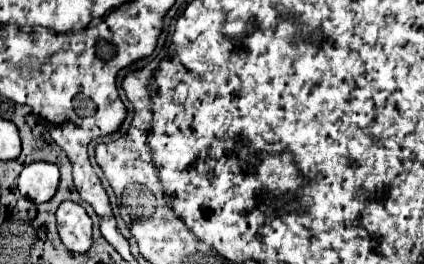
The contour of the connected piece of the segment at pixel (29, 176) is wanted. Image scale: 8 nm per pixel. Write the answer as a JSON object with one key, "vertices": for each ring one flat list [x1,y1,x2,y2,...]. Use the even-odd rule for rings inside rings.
{"vertices":[[31,162,19,176,19,192,35,204,49,202,59,184,59,166,51,162]]}

